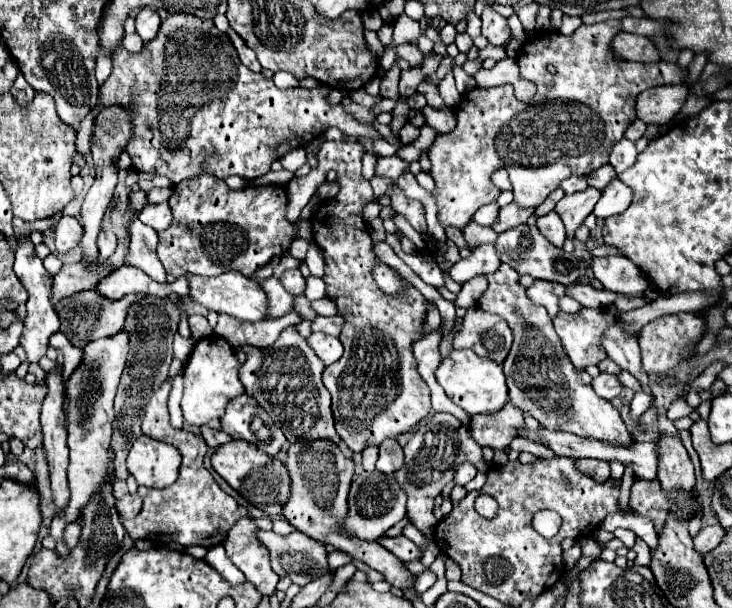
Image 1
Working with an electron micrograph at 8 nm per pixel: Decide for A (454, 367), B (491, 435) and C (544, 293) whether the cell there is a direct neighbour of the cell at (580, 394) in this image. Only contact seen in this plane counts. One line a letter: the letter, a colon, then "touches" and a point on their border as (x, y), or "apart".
A: touches (505, 381)
B: touches (516, 406)
C: touches (538, 304)

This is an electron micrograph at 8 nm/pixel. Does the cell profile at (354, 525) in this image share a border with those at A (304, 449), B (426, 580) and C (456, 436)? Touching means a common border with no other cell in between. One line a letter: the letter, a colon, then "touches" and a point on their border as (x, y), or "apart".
A: touches (347, 515)
B: apart
C: touches (404, 492)

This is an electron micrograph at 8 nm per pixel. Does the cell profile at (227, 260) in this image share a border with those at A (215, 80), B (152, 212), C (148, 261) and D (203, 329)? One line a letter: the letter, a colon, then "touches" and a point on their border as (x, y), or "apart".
A: touches (199, 175)
B: touches (172, 218)
C: touches (157, 255)
D: apart

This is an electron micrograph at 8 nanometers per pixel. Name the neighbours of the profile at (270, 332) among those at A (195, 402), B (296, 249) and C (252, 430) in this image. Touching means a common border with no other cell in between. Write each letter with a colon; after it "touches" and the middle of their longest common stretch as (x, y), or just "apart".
A: touches (225, 339)
B: apart
C: apart

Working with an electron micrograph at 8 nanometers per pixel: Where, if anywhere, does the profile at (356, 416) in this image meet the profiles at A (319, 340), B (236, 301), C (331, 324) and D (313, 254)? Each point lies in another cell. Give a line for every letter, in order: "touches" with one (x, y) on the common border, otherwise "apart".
A: touches (340, 356)
B: apart
C: touches (342, 324)
D: touches (323, 256)

